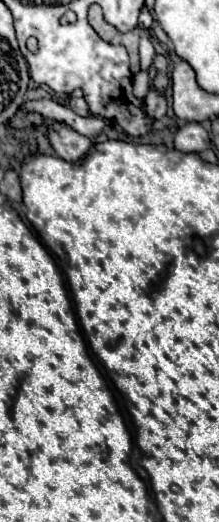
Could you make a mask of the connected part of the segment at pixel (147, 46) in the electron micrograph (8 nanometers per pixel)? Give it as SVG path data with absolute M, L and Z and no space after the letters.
M147 35L140 38L139 42L139 57L141 70L149 70L153 56L155 54L155 48Z

